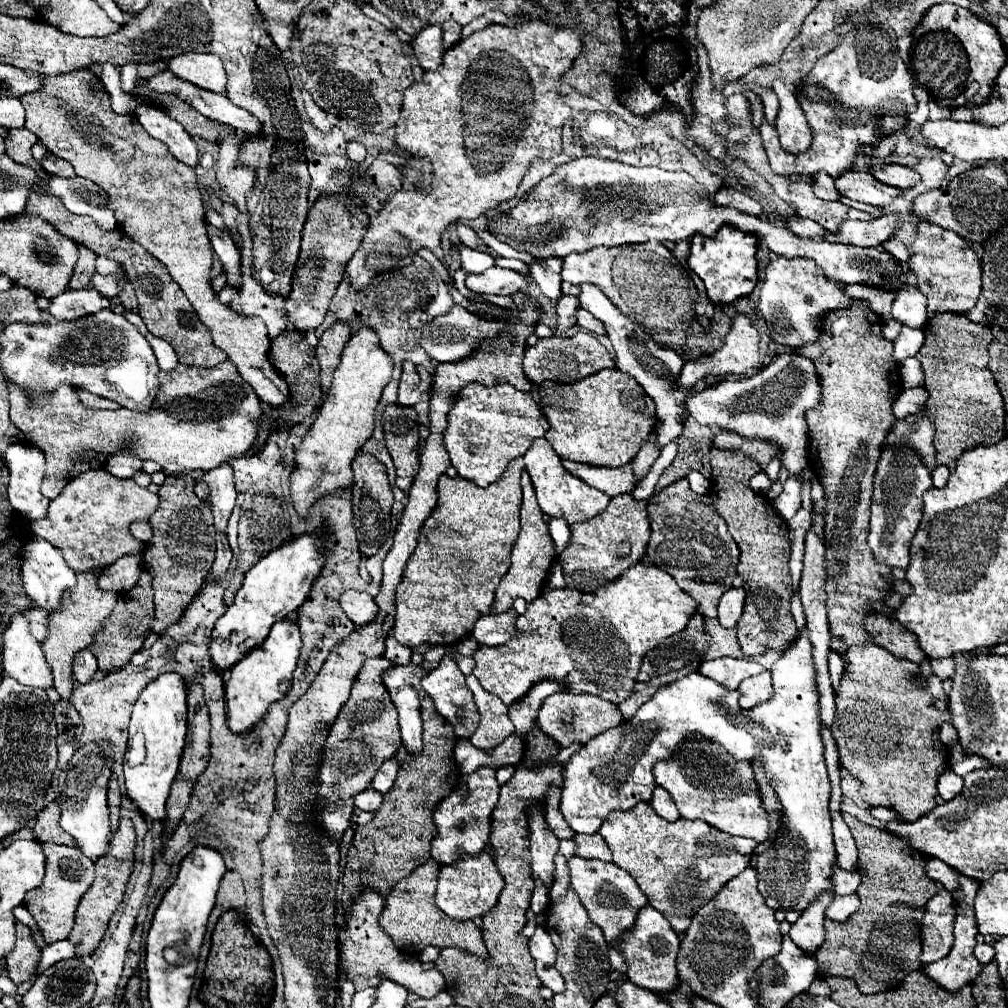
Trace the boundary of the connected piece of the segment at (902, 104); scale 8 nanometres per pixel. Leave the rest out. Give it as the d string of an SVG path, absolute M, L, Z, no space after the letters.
M863 23L851 29L831 53L815 63L795 91L799 107L813 131L811 147L799 155L783 153L775 123L761 121L759 133L771 169L781 175L815 175L817 171L827 171L831 177L851 171L859 145L871 145L879 137L905 127L905 115L917 109L913 88L914 77L899 57L897 35L891 27Z

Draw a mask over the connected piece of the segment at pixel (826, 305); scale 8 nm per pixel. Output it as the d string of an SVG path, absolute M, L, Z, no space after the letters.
M771 257L771 261L765 267L765 277L761 285L761 295L759 295L759 311L771 331L771 337L777 343L783 343L791 349L801 347L803 343L811 343L819 337L819 325L823 319L823 313L839 307L847 307L851 299L863 299L877 315L883 319L891 319L891 303L895 299L897 291L895 289L885 289L877 285L867 285L867 283L855 283L847 287L833 285L823 269L817 267L813 259L785 259L785 257Z

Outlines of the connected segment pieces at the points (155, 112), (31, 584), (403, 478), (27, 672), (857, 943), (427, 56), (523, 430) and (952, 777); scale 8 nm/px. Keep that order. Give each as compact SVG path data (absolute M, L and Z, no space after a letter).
M151 105L137 107L135 117L143 125L143 129L149 135L153 135L153 139L159 139L161 143L165 143L167 149L179 161L183 161L183 163L187 163L191 167L197 165L197 161L199 161L197 145L191 139L191 135L181 127L181 123L177 123L167 113L163 113L161 109L155 109Z
M33 537L27 543L21 575L23 575L23 585L25 585L27 595L33 599L33 603L37 603L39 609L43 609L47 613L51 613L55 607L59 607L65 589L75 585L75 571L71 571L71 567L67 567L61 551L39 537Z
M397 403L387 405L383 411L383 431L397 471L395 485L407 491L419 471L419 417L415 409Z
M13 615L3 635L3 667L5 675L21 685L45 691L53 687L53 675L41 651L41 643L31 637L25 615Z
M843 813L843 819L859 849L857 873L861 875L861 885L857 895L861 907L845 923L825 919L825 943L815 953L819 977L851 977L861 993L889 991L911 971L921 969L921 917L927 901L939 893L941 885L925 875L923 855L911 851L903 839L869 827L849 813Z
M439 25L425 27L413 39L413 53L423 69L435 69L441 65L443 59L443 33Z
M469 383L455 399L447 421L449 425L443 433L443 441L451 457L451 465L457 469L459 477L479 487L487 487L497 481L509 461L525 455L531 443L537 437L543 437L549 429L549 423L531 393L517 391L507 383L495 387Z
M947 767L945 771L939 773L937 789L939 789L939 795L941 795L945 801L949 801L949 799L953 799L955 795L959 795L959 791L963 789L963 779L961 779L957 773L953 773L951 767Z

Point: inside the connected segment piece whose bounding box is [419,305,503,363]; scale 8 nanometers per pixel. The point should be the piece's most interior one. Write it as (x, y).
(447, 338)

